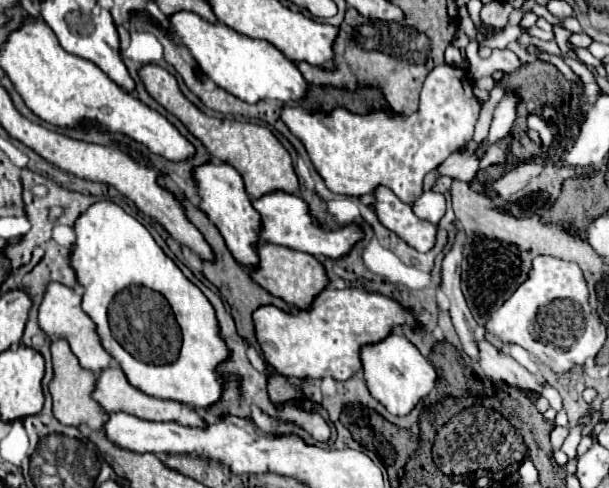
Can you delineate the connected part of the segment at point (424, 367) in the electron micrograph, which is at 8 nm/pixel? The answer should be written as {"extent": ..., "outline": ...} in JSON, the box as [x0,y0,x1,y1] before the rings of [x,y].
{"extent":[361,333,439,417],"outline":[[[391,333],[387,339],[375,345],[365,345],[361,351],[361,363],[371,395],[391,415],[399,415],[399,417],[411,413],[411,409],[417,403],[421,403],[431,391],[435,391],[439,381],[435,367],[419,353],[419,349],[407,337],[399,333]]]}

